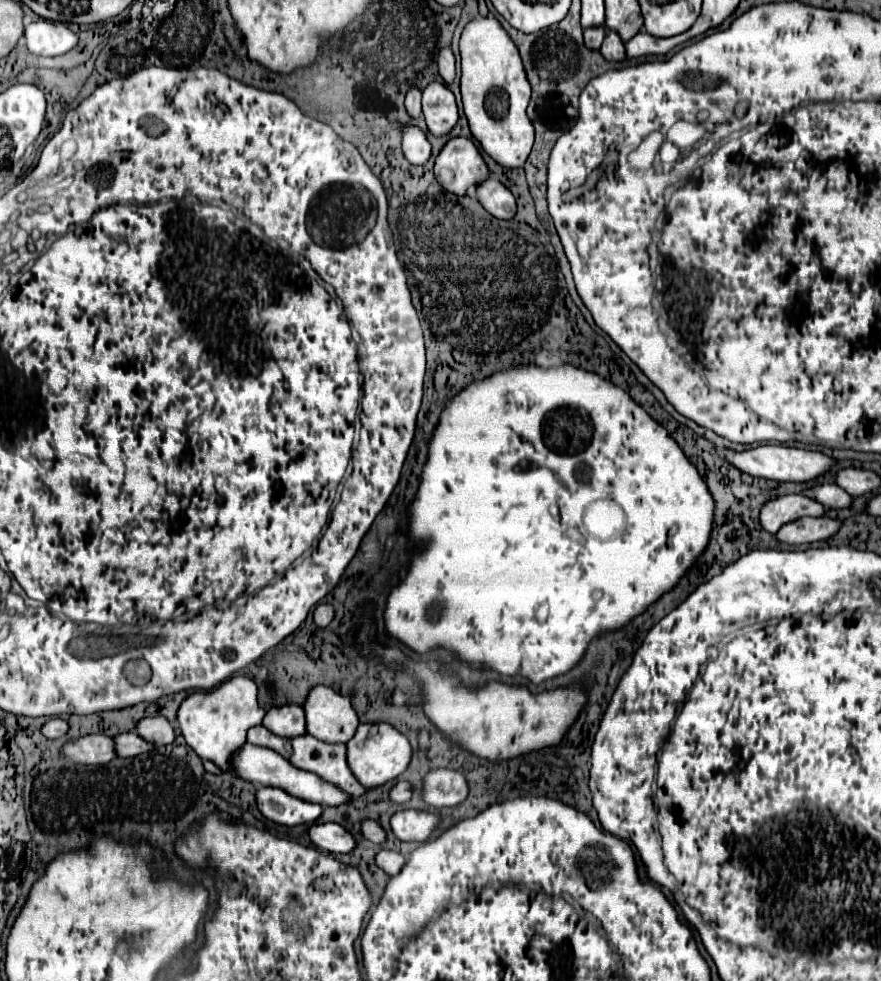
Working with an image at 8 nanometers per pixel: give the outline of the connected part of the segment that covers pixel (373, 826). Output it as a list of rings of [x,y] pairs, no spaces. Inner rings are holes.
[[[362,820],[360,822],[360,832],[362,832],[364,838],[368,838],[374,844],[382,844],[386,840],[386,832],[374,820]]]

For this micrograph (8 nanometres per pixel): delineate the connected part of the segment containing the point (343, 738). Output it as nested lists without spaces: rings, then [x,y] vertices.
[[[314,686],[302,704],[306,732],[324,742],[348,742],[358,726],[356,710],[350,700],[328,686]]]

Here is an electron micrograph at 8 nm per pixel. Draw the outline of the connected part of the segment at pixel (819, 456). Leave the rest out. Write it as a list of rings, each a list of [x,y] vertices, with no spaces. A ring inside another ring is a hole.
[[[764,444],[764,448],[750,448],[742,452],[736,452],[730,448],[720,448],[718,452],[728,464],[736,466],[740,472],[758,476],[758,478],[778,480],[778,482],[808,482],[820,476],[822,472],[826,472],[834,464],[834,460],[822,452],[810,452],[810,450],[800,450],[792,446],[766,446]]]

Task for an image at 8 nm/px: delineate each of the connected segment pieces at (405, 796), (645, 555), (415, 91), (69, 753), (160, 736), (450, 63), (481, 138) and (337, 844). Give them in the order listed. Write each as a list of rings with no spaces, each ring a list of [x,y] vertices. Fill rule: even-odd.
[[[396,782],[390,790],[390,800],[396,802],[396,804],[402,804],[402,802],[408,802],[412,796],[410,792],[410,784],[408,782]]]
[[[532,364],[498,372],[482,382],[472,382],[466,386],[454,400],[448,402],[440,416],[440,424],[436,426],[434,438],[430,442],[430,456],[422,472],[420,490],[410,506],[410,536],[416,542],[424,542],[426,550],[422,544],[420,548],[414,548],[408,574],[388,596],[388,606],[384,612],[386,632],[408,644],[418,654],[444,646],[452,652],[458,652],[458,656],[470,664],[490,666],[504,676],[514,676],[516,672],[526,674],[532,682],[540,684],[552,676],[568,672],[582,658],[588,642],[594,636],[604,630],[616,630],[628,624],[634,616],[642,614],[648,604],[656,602],[666,590],[674,588],[706,548],[712,530],[712,518],[714,500],[698,476],[698,470],[690,466],[688,458],[682,456],[680,446],[666,434],[666,430],[656,420],[652,420],[622,388],[606,382],[598,374],[590,374],[570,364],[548,370]],[[600,498],[614,498],[614,502],[618,502],[626,512],[626,532],[614,540],[592,538],[582,526],[582,514],[586,506]],[[436,606],[440,608],[438,618],[434,616]]]
[[[412,86],[406,94],[406,110],[412,118],[418,118],[422,114],[422,106],[420,106],[420,96],[422,96],[422,90],[418,86]]]
[[[88,734],[68,740],[60,750],[62,756],[74,764],[106,764],[116,756],[112,738],[100,734]]]
[[[148,716],[148,718],[142,718],[140,722],[136,722],[136,728],[134,732],[144,738],[146,742],[154,744],[154,746],[162,746],[162,744],[170,744],[174,742],[176,734],[174,734],[174,728],[170,726],[170,722],[162,716]]]
[[[448,46],[438,52],[438,72],[440,72],[440,76],[444,78],[446,84],[450,84],[454,80],[454,74],[456,74],[456,70],[454,70],[454,54],[452,54],[452,50]]]
[[[480,16],[468,22],[462,30],[460,56],[460,92],[472,136],[498,164],[508,168],[522,166],[534,144],[534,126],[526,114],[530,102],[530,84],[526,82],[518,48],[514,46],[502,24],[496,20],[496,16]]]
[[[314,824],[306,834],[316,848],[330,854],[346,854],[354,848],[354,838],[340,824]]]

